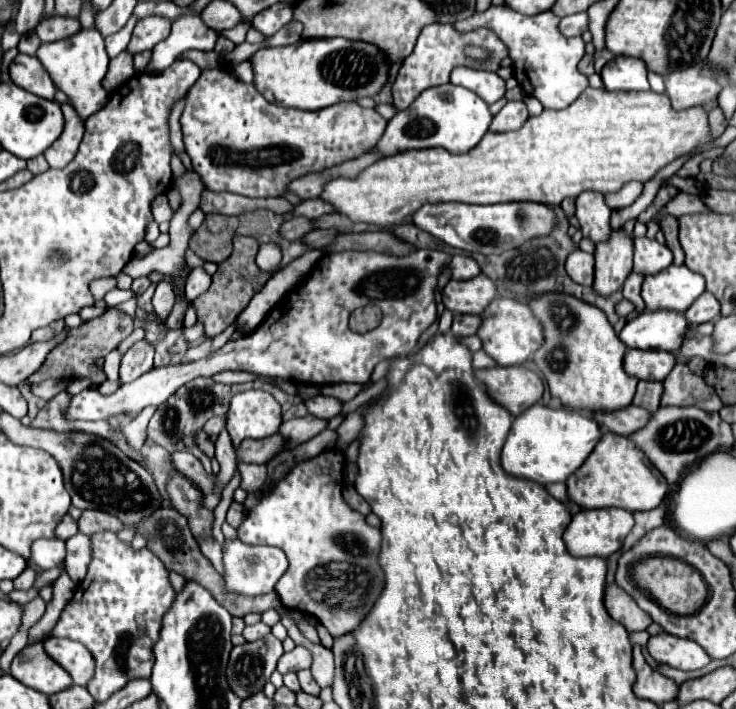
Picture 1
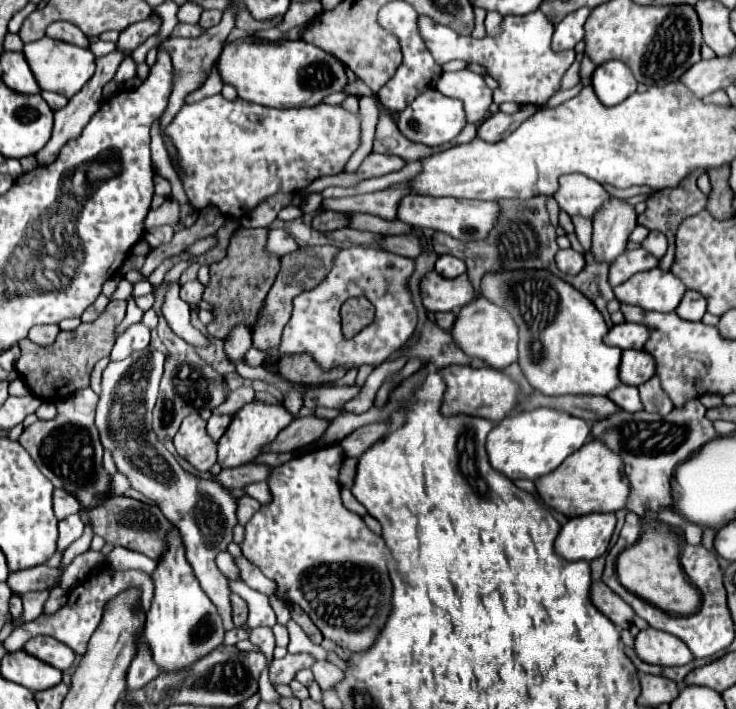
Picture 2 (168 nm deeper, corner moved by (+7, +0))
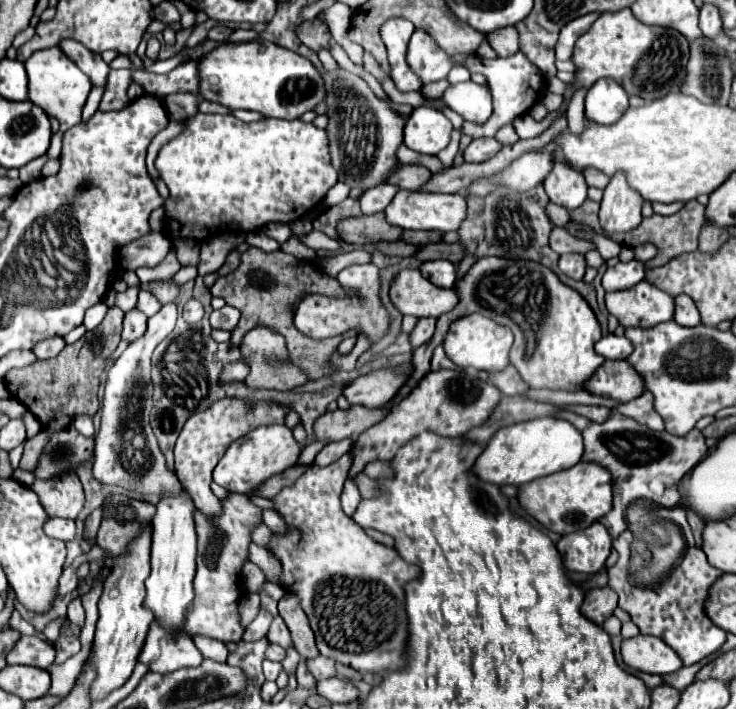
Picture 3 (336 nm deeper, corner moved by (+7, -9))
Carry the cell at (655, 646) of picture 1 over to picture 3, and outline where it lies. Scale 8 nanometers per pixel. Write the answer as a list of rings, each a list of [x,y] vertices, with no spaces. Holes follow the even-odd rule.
[[[636,635],[622,641],[622,659],[628,667],[644,673],[666,675],[682,667],[678,655],[658,637]]]

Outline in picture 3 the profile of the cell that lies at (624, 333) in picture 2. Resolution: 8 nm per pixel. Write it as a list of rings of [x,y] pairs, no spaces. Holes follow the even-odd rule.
[[[606,335],[596,343],[596,353],[604,359],[626,359],[632,353],[632,343],[626,337]]]

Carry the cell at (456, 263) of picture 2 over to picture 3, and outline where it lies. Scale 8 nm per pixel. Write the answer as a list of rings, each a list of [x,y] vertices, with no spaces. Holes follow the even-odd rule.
[[[424,261],[420,265],[420,273],[436,287],[450,289],[456,281],[456,265],[450,261]]]

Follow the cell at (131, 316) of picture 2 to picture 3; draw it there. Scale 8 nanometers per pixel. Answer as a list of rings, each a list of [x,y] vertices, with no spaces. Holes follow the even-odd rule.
[[[136,285],[136,287],[128,287],[128,291],[124,291],[124,293],[118,293],[116,295],[116,305],[122,311],[134,309],[136,307],[136,299],[138,299],[138,291],[140,291],[140,287]]]

